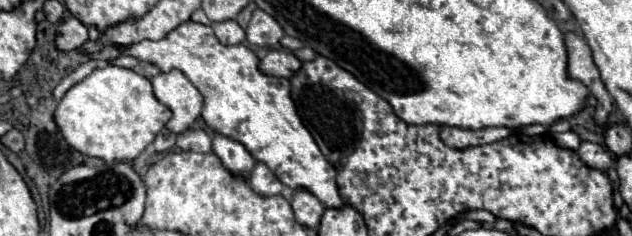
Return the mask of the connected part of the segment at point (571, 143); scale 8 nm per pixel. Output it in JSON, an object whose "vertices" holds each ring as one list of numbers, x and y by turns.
{"vertices":[[573,130,563,132,563,134,553,134,553,140,557,142,557,146,565,146,569,150,577,150,581,144,581,138]]}

